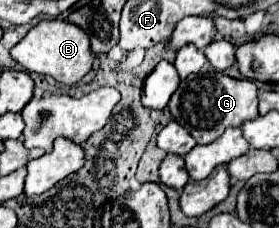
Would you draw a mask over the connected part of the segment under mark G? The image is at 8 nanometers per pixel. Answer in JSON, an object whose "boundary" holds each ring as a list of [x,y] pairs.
{"boundary":[[[205,69],[179,83],[179,89],[173,93],[173,97],[169,101],[169,111],[171,111],[173,119],[179,125],[183,125],[199,145],[207,145],[207,143],[215,141],[227,127],[241,127],[245,121],[257,117],[257,87],[249,79],[233,79],[215,69]]]}

